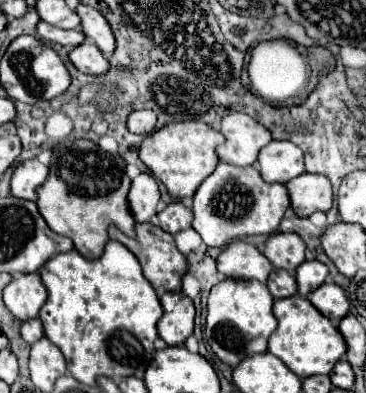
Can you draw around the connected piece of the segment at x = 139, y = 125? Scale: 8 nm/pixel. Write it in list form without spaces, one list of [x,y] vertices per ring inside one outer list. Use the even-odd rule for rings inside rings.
[[[136,110],[128,116],[126,126],[132,134],[150,134],[156,124],[156,114],[152,110]]]

